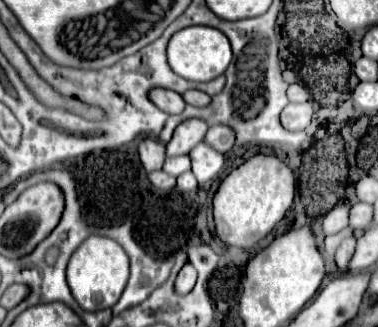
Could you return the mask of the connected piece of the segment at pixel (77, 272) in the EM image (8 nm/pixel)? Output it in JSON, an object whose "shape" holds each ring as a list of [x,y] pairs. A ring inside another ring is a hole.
{"shape":[[[89,236],[71,256],[67,266],[69,288],[83,310],[103,310],[117,304],[129,278],[129,258],[125,250],[107,236]]]}

